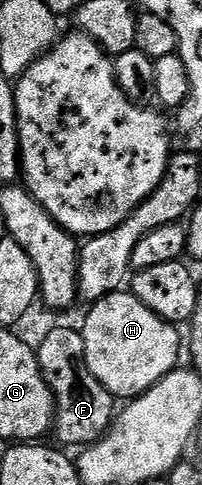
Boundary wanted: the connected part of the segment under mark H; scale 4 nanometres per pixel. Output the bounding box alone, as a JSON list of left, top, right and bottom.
[80,292,184,400]

